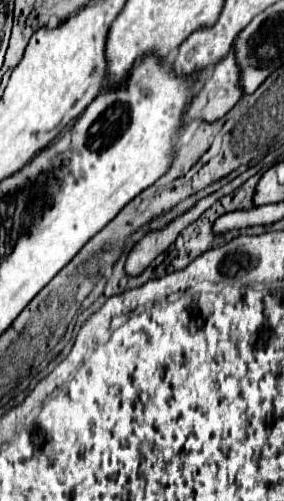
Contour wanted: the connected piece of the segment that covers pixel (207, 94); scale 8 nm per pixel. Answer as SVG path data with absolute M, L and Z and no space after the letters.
M231 49L229 55L215 65L211 75L205 77L183 117L183 123L189 119L215 121L223 117L241 97L241 69L235 59L235 49Z

